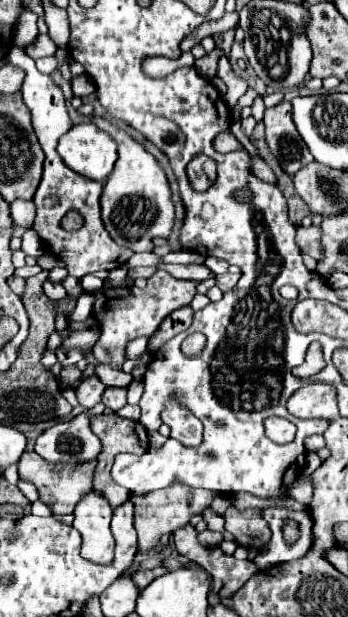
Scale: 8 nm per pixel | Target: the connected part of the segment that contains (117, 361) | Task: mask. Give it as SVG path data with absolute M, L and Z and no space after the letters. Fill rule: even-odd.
M157 270L149 280L145 288L115 288L115 290L99 290L95 292L95 304L93 304L93 316L99 322L101 328L101 336L97 340L97 344L93 346L93 354L101 364L109 364L115 368L121 368L125 362L125 350L127 344L139 336L153 336L155 330L161 326L161 322L177 308L183 308L187 304L191 304L193 296L195 296L195 286L197 282L189 282L189 280L177 280L171 274L167 274L165 270ZM105 294L115 294L115 298L109 298L101 310L101 306L97 304L99 298L103 298Z

